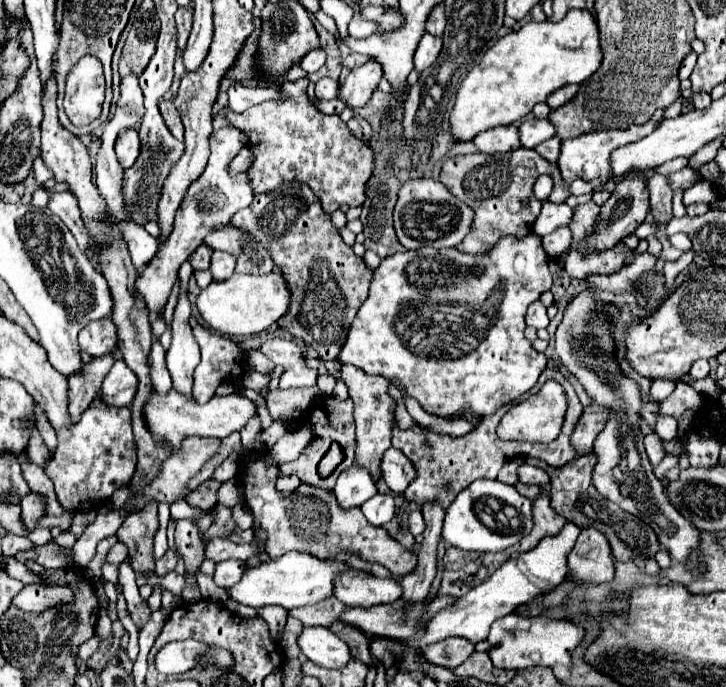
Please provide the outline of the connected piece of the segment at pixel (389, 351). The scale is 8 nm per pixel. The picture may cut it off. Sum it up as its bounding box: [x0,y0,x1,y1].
[336,232,550,418]

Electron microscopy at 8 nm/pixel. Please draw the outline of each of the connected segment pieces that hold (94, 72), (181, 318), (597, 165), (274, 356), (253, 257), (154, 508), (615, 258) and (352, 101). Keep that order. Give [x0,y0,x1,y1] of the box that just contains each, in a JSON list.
[[64,56,104,126],[166,262,198,398],[558,110,664,188],[260,338,316,388],[204,224,274,274],[118,502,158,574],[564,242,630,280],[338,60,382,110]]

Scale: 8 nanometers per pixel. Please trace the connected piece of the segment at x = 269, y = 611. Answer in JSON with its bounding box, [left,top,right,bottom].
[260,605,289,641]

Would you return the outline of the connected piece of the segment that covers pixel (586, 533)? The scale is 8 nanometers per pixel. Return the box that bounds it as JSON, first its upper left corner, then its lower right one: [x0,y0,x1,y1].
[542,526,614,610]

